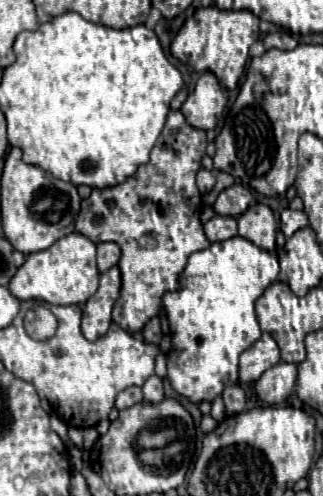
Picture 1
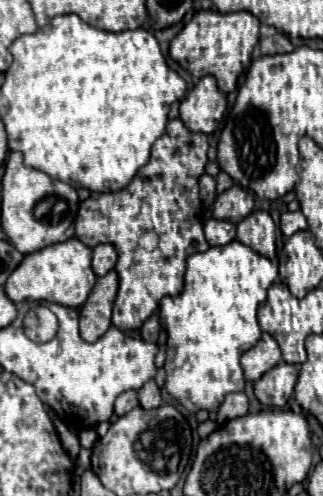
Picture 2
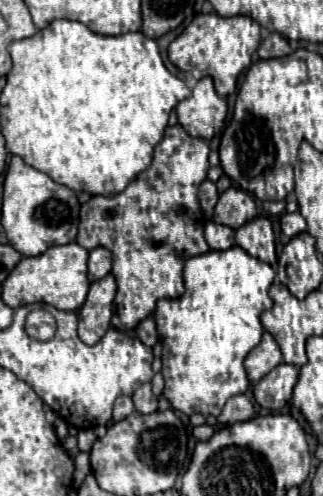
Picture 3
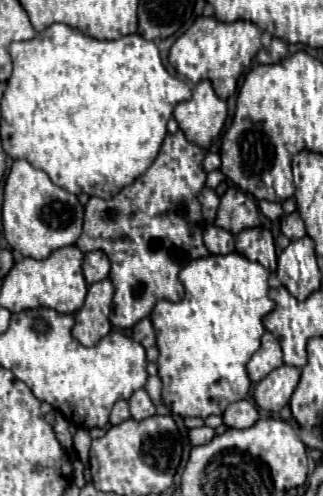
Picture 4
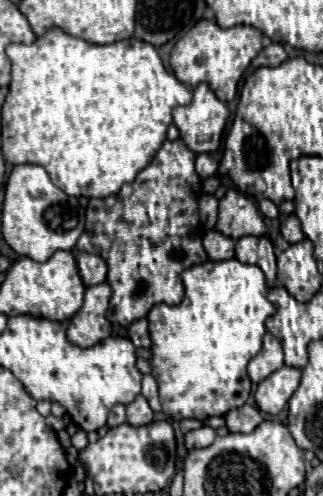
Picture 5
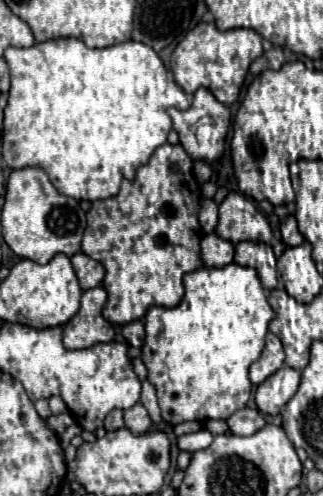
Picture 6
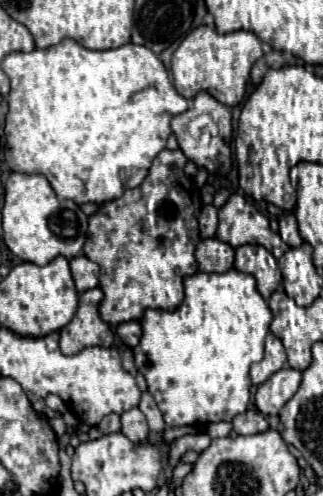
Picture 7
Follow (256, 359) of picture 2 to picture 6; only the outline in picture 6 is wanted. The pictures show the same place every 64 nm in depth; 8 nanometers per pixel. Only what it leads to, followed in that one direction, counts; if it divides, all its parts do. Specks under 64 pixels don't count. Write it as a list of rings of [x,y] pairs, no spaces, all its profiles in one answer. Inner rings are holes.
[[[268,332],[266,346],[264,346],[260,358],[250,366],[250,380],[252,380],[252,384],[264,382],[270,374],[274,374],[276,370],[280,370],[282,366],[284,366],[282,342],[272,332]]]

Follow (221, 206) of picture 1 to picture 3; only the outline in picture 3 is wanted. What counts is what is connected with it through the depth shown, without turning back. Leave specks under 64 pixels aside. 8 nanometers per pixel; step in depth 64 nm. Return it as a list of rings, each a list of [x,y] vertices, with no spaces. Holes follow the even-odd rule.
[[[232,186],[220,194],[220,200],[214,208],[214,220],[218,224],[240,228],[240,224],[246,224],[252,218],[256,218],[256,202],[250,192],[244,192],[242,188]]]

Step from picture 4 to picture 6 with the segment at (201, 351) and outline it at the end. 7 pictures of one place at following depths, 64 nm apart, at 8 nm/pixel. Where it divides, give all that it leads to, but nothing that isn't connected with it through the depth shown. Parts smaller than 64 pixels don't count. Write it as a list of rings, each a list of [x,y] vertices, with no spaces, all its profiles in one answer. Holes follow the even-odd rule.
[[[226,264],[222,268],[198,268],[194,272],[188,272],[184,274],[184,288],[186,288],[186,294],[182,298],[182,302],[176,306],[176,308],[164,308],[164,306],[152,306],[144,318],[144,324],[146,324],[146,342],[142,346],[142,360],[148,368],[148,380],[156,386],[156,394],[158,394],[158,404],[162,408],[162,418],[168,422],[168,424],[180,424],[180,422],[186,422],[186,420],[198,420],[198,422],[204,422],[204,420],[228,420],[236,410],[244,408],[248,398],[250,398],[250,388],[252,388],[252,382],[248,378],[248,366],[260,358],[260,352],[264,348],[264,338],[266,338],[266,332],[268,332],[268,324],[270,320],[276,316],[274,310],[270,308],[268,300],[266,300],[266,290],[262,288],[260,284],[260,278],[258,278],[258,272],[254,268],[248,268],[248,266],[240,266],[240,264]]]

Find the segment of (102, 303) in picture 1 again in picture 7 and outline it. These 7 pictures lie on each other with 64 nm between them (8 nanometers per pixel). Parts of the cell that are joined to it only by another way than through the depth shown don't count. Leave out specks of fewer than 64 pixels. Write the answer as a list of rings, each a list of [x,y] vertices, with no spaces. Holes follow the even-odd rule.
[[[92,288],[80,294],[80,306],[74,318],[60,330],[60,350],[64,354],[76,354],[88,346],[112,346],[114,332],[100,318],[98,306],[104,298],[100,288]]]

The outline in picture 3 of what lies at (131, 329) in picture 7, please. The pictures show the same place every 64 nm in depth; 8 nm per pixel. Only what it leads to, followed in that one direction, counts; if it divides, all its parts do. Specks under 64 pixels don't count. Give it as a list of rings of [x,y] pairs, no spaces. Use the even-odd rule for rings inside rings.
[[[148,316],[146,320],[142,320],[136,328],[136,336],[140,338],[142,344],[148,344],[148,346],[154,346],[158,342],[158,332],[156,332],[156,322],[154,322],[154,316]]]

